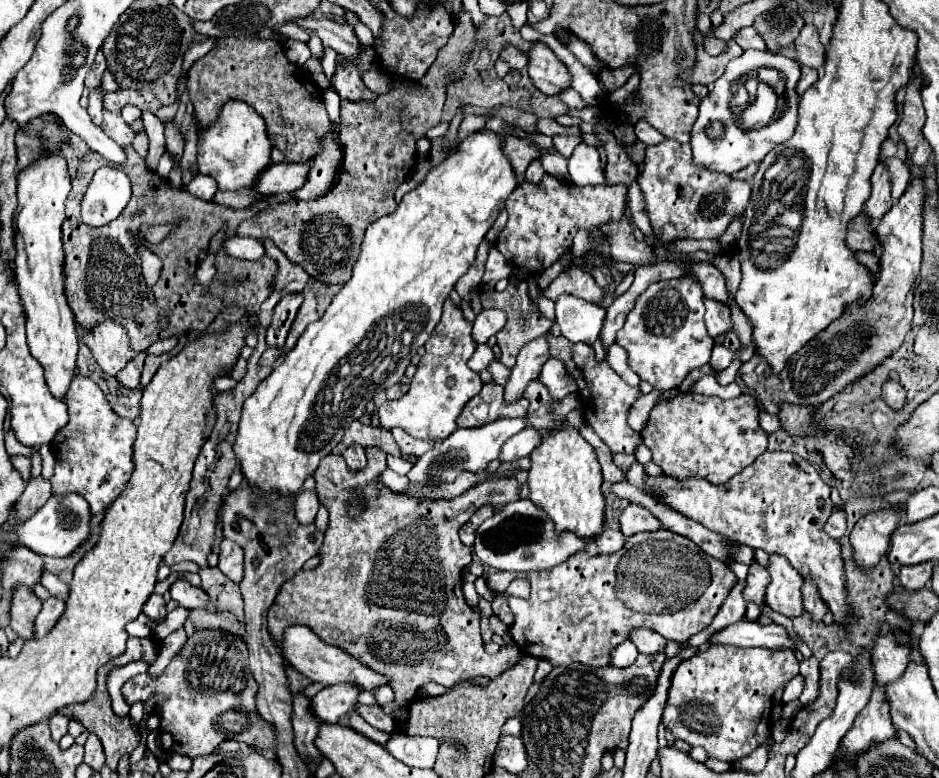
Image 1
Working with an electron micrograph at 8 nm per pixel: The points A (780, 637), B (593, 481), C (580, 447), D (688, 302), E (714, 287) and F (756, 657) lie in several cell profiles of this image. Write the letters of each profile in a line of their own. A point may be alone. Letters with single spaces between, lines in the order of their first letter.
A
B C
D
E
F

